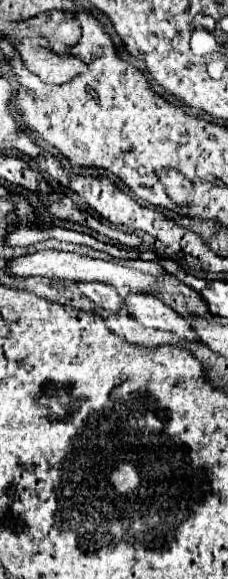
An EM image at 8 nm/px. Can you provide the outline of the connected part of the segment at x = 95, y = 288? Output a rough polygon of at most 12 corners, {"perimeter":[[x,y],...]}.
{"perimeter":[[77,282],[97,306],[119,312],[123,298],[103,282]]}

